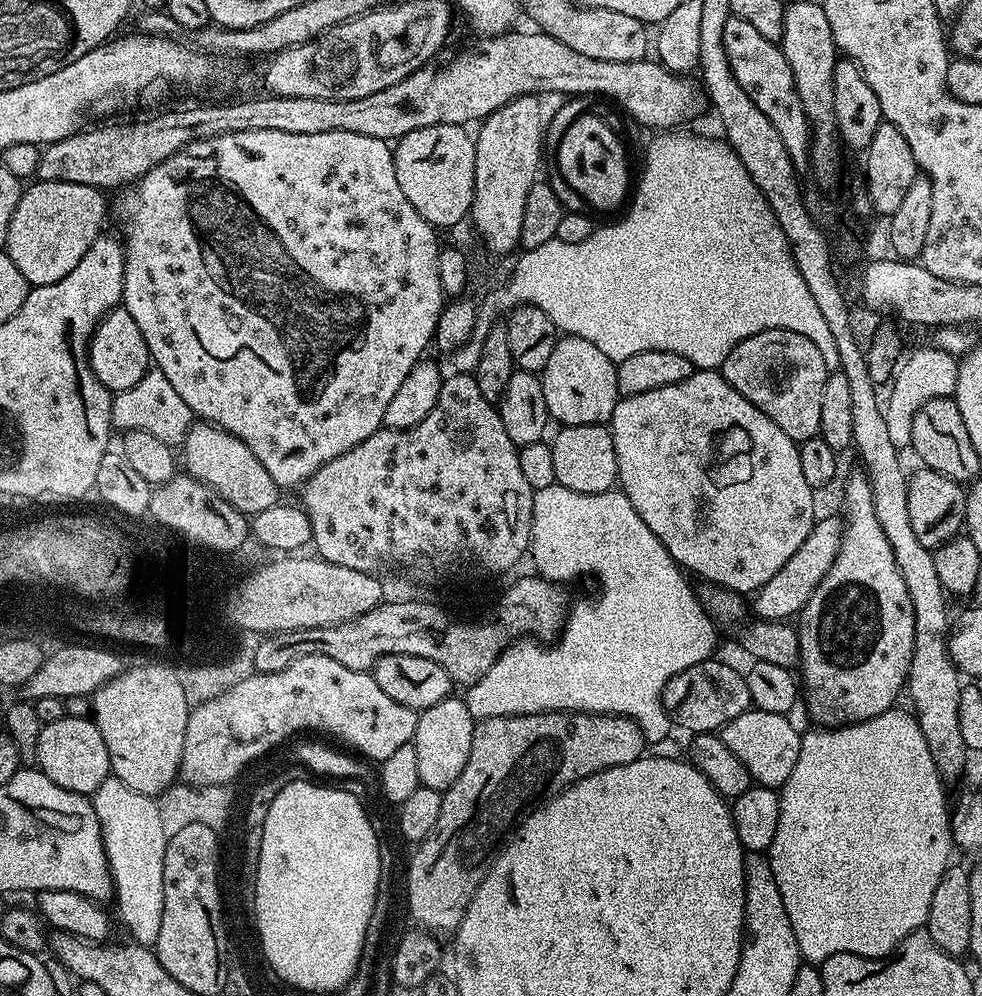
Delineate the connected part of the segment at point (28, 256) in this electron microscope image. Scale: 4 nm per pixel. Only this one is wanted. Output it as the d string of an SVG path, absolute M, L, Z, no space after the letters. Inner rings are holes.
M32 182L20 193L20 201L8 223L8 257L22 270L22 278L26 278L29 286L46 286L50 282L58 282L58 278L66 278L78 262L82 262L82 254L90 250L90 246L105 231L104 219L110 216L110 204L104 201L105 193L94 186L82 186L78 182Z

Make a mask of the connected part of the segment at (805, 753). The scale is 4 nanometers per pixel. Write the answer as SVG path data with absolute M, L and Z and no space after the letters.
M889 710L880 716L859 722L849 722L843 726L816 726L813 732L805 731L800 737L798 762L778 789L780 813L778 828L770 842L766 855L770 870L774 870L774 882L778 882L778 894L786 906L790 926L794 926L794 938L798 938L798 950L808 962L823 962L830 954L858 954L866 958L891 956L896 947L912 932L921 931L927 925L930 902L934 902L934 890L942 882L942 874L950 866L948 860L954 853L952 842L952 822L950 819L950 800L944 797L945 781L936 769L934 758L930 758L930 746L922 734L920 724L911 711Z

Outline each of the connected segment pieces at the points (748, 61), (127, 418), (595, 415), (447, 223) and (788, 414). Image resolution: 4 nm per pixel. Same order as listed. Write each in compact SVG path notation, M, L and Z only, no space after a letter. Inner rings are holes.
M731 16L728 20L728 61L732 67L734 78L738 78L738 86L750 94L754 106L774 122L774 130L782 134L782 142L786 150L792 155L792 161L797 166L809 163L810 129L808 119L802 110L802 102L798 98L798 90L794 86L794 74L784 57L779 43L775 40L762 38L750 22L742 22L742 18Z
M153 367L144 375L138 386L130 386L130 390L117 392L112 397L112 426L121 433L154 434L154 438L162 438L162 442L176 446L186 438L193 423L194 417L190 406L182 402L178 390L170 386L166 374L162 374L162 370L157 367Z
M567 334L557 339L554 350L550 354L550 362L546 362L543 372L539 373L542 382L542 394L546 394L546 406L549 417L557 420L560 426L586 426L587 424L607 425L614 414L614 406L620 396L616 385L616 364L598 346L586 342L586 338L578 338Z
M435 124L410 130L410 134L394 144L392 157L398 186L402 186L406 202L410 202L410 206L437 230L452 228L463 220L465 223L472 211L476 141L468 131L467 127L458 124Z
M766 330L746 338L726 358L722 375L742 398L746 398L778 430L782 430L793 442L803 442L811 436L819 436L822 418L822 386L829 371L818 346L802 334L790 330Z

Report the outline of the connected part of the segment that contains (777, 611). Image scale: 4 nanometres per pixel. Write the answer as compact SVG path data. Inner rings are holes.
M821 515L813 524L812 533L806 538L806 542L802 542L802 546L798 546L798 550L794 550L790 562L786 562L786 566L782 566L782 570L778 570L778 574L774 574L774 578L770 578L770 582L766 582L756 591L753 599L756 601L753 604L751 601L750 604L751 611L753 608L756 611L755 615L761 620L788 622L799 617L810 594L814 594L818 582L822 582L822 578L826 578L830 566L834 566L834 558L838 554L840 540L843 536L844 526L839 515Z

